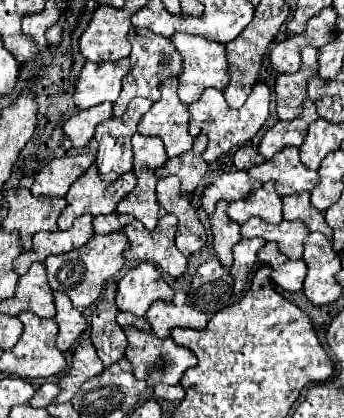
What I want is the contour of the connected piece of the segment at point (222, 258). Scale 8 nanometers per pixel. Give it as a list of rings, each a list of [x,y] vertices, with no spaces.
[[[219,202],[215,214],[211,216],[211,230],[213,230],[213,246],[217,252],[219,262],[229,268],[233,264],[231,248],[241,240],[241,226],[237,226],[231,218],[227,218],[227,202]]]

